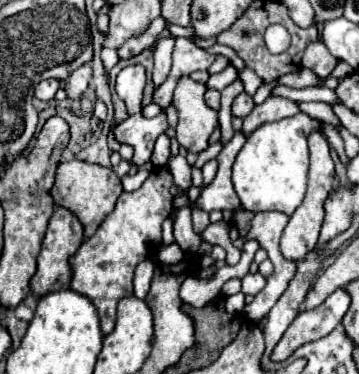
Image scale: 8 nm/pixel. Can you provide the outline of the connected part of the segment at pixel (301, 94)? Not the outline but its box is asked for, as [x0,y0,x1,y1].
[270,85,340,105]

